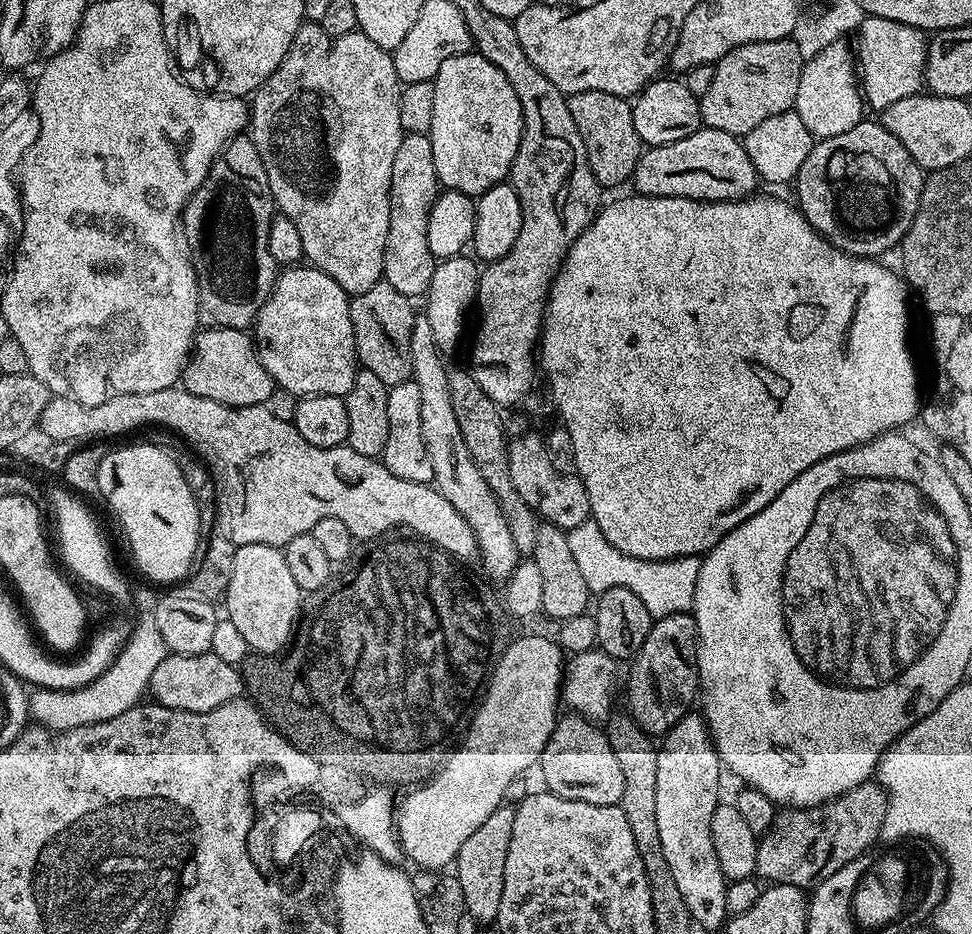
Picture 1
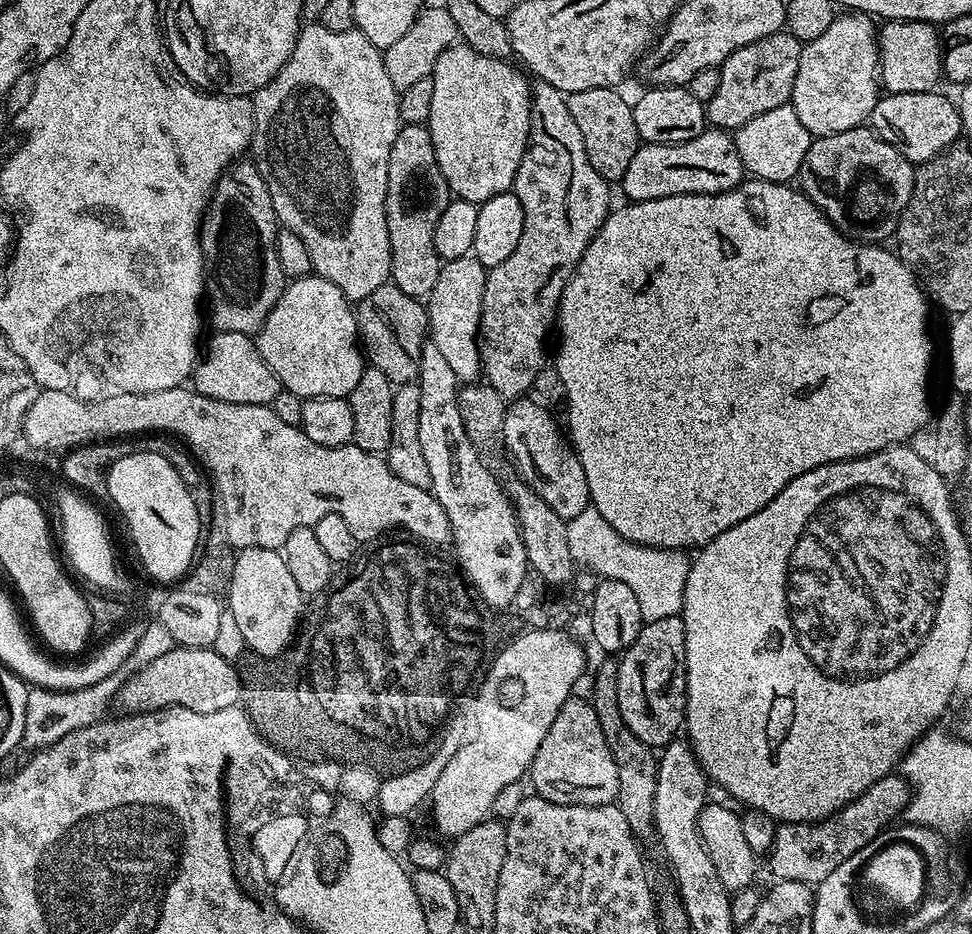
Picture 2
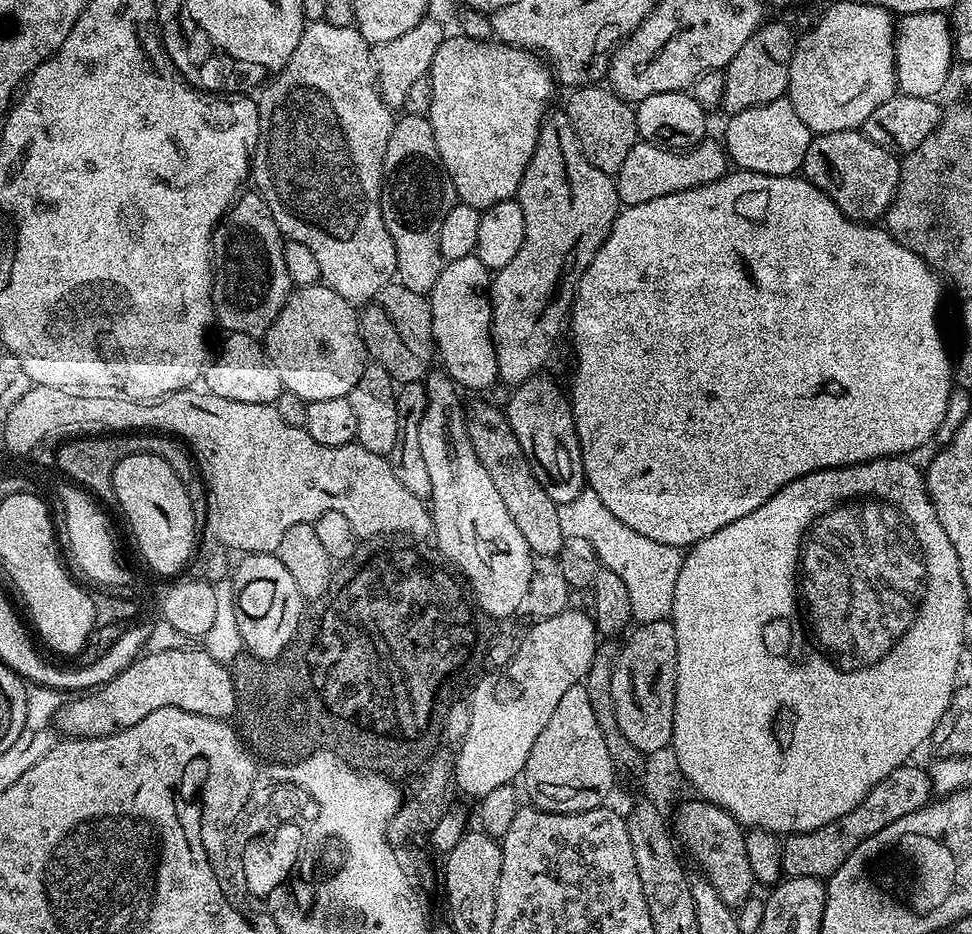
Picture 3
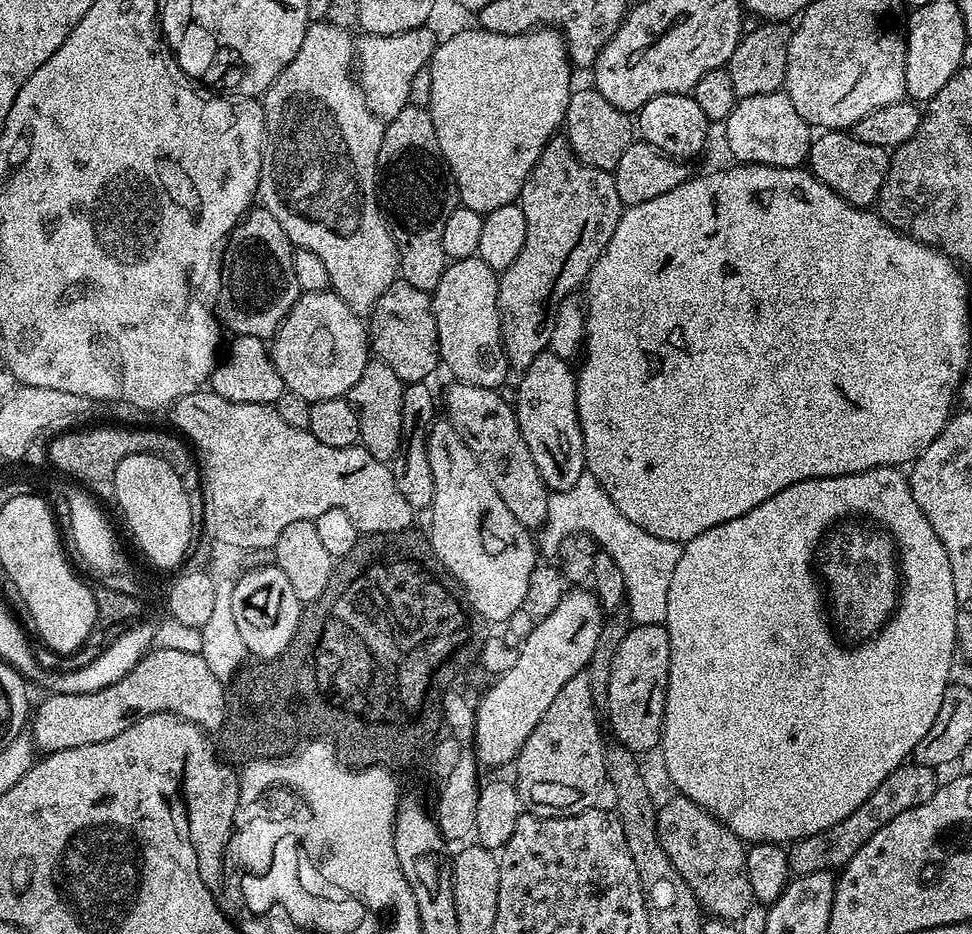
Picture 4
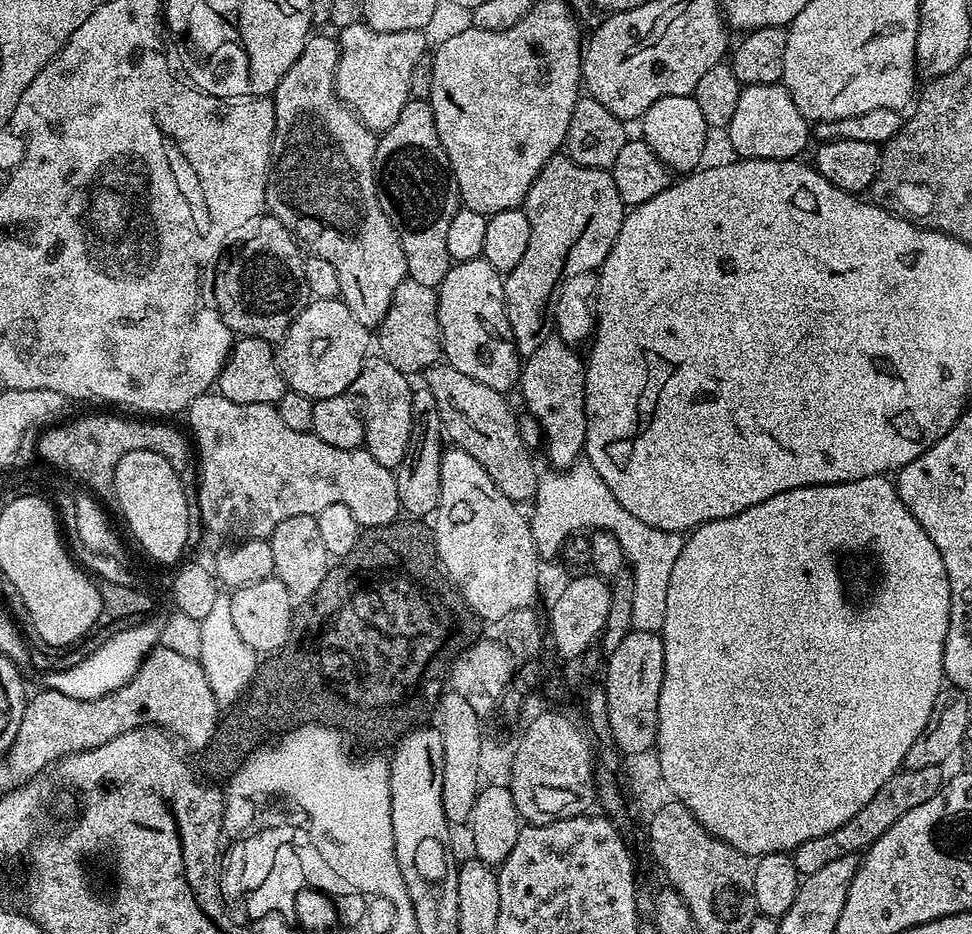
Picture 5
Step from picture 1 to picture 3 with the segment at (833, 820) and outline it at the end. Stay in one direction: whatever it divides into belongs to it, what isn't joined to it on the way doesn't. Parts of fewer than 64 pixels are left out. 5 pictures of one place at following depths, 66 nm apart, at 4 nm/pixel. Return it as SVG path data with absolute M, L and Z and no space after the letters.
M909 762L898 766L898 770L890 770L850 814L842 814L834 822L826 826L818 826L818 830L809 832L793 832L784 840L782 850L783 875L785 877L801 876L802 878L818 878L824 880L832 876L866 838L878 834L878 830L886 830L890 822L898 822L898 818L906 818L906 814L914 814L914 810L924 807L933 799L934 793L930 787L930 776L916 765L916 762Z

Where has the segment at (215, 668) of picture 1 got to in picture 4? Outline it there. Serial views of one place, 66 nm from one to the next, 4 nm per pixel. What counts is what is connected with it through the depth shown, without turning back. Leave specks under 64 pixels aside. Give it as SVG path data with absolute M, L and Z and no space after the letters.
M153 647L125 676L105 683L93 692L58 692L45 697L37 708L35 705L34 715L30 720L33 745L39 751L41 748L41 753L44 754L74 746L90 746L94 742L106 742L106 738L122 734L122 730L134 726L134 722L159 712L169 712L180 720L189 720L191 724L197 724L205 733L216 734L223 728L223 719L228 713L225 685L210 671L210 666L206 666L206 658L202 658L199 652L186 654L186 650L177 648Z

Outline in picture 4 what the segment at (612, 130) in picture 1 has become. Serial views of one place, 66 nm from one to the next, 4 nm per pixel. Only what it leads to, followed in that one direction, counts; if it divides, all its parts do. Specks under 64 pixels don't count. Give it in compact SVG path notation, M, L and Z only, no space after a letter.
M595 86L577 87L573 91L572 97L568 99L562 128L572 153L586 166L603 172L615 173L622 154L626 154L626 146L634 143L633 117L618 110L618 106L606 102Z

